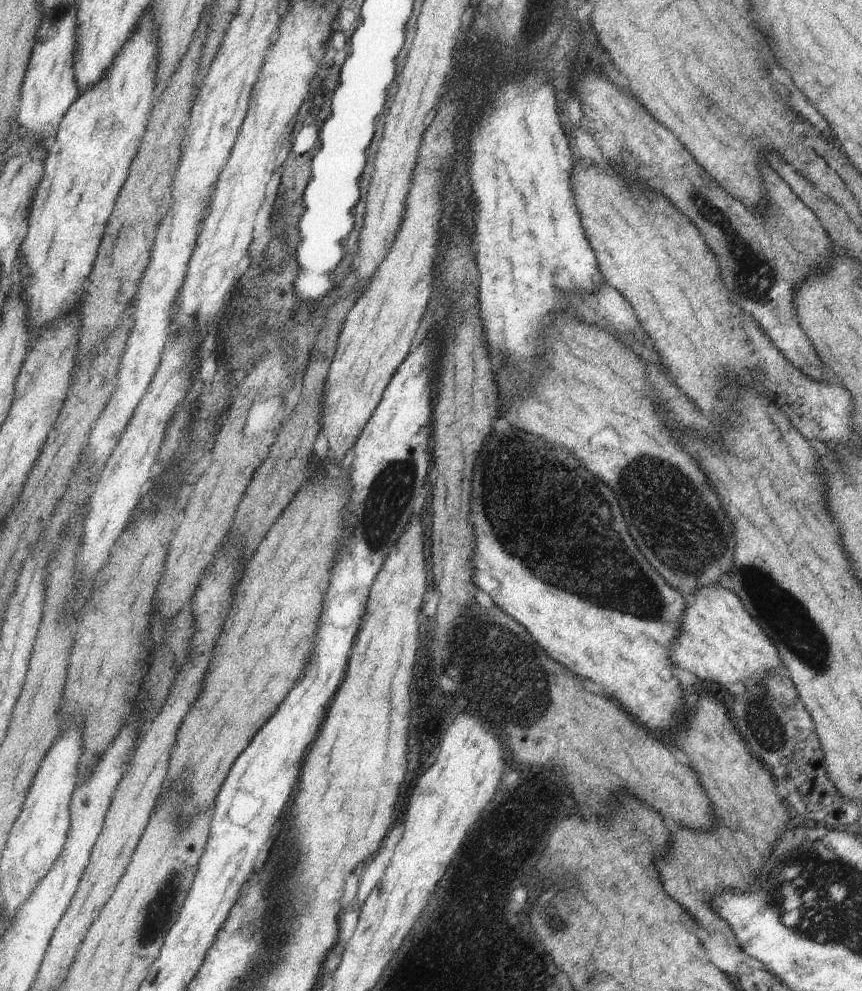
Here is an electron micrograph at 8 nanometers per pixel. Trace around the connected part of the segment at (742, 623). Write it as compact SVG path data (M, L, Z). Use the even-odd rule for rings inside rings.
M726 584L702 587L688 596L687 602L684 626L672 651L675 666L692 672L699 681L715 682L723 687L748 681L762 684L768 671L783 672L774 644Z

